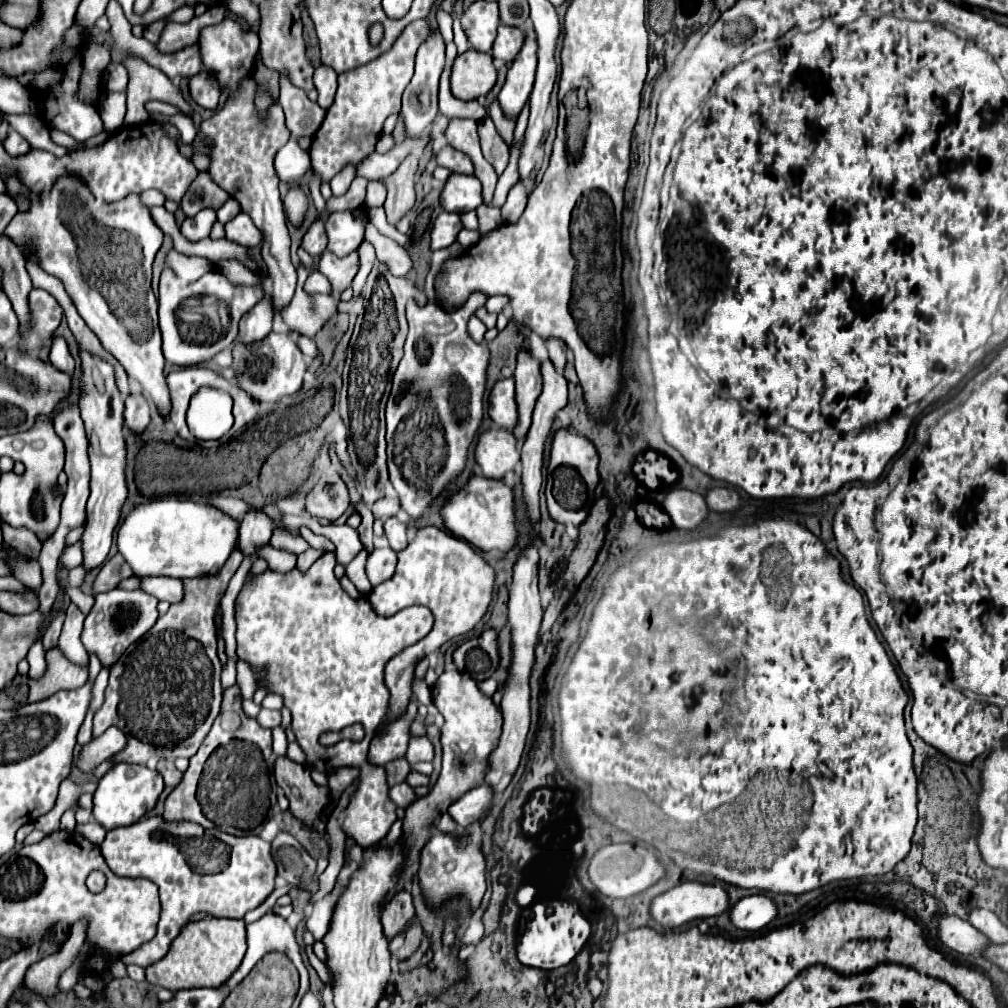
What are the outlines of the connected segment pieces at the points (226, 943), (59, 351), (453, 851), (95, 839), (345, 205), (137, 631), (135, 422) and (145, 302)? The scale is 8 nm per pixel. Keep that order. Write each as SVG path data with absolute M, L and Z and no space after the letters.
M203 919L187 923L183 931L173 939L169 953L145 969L147 981L169 991L193 989L193 987L221 987L241 965L247 951L245 921L243 919Z
M57 337L57 339L53 341L51 353L49 353L49 361L51 361L59 371L63 371L63 373L73 375L73 371L75 371L75 359L71 357L71 353L69 353L69 349L67 349L67 343L65 343L65 339L61 339L61 337Z
M437 833L433 835L427 845L421 851L421 865L419 865L419 881L423 887L423 895L429 901L429 905L437 907L447 897L463 895L469 899L471 907L479 907L483 893L485 893L485 855L481 851L481 845L473 843L471 837L463 839L455 833Z
M89 821L87 825L77 825L77 831L95 845L101 845L105 839L105 833L107 833L107 829L101 827L97 821Z
M355 177L349 191L341 197L331 197L327 201L327 209L333 211L349 211L349 209L357 209L365 203L365 191L367 191L367 179L365 177Z
M113 589L107 593L99 593L95 597L93 613L87 615L85 619L85 629L81 635L81 641L85 643L87 651L97 653L103 665L111 667L123 653L125 649L141 639L157 621L157 599L153 595L147 595L145 591L125 591L125 589Z
M133 391L125 399L125 427L133 435L141 435L149 427L149 423L151 423L151 405L139 391Z
M7 173L3 181L9 197L29 199L29 211L17 211L3 235L9 237L21 253L27 253L45 273L57 277L63 283L79 315L85 319L87 327L99 337L103 349L109 351L123 365L129 379L135 381L141 387L143 395L155 405L155 413L165 423L169 423L171 401L163 373L165 357L161 351L161 333L157 325L157 299L151 291L151 265L155 253L163 243L163 233L153 223L149 209L141 203L141 195L131 193L117 203L97 203L87 183L73 173L55 181L45 195L29 191L29 187L25 187L25 183L15 173Z

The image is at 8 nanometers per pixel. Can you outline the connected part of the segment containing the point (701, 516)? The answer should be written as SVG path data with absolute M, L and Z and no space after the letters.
M673 487L667 491L663 509L673 519L673 525L679 529L697 529L709 515L707 501L701 493Z

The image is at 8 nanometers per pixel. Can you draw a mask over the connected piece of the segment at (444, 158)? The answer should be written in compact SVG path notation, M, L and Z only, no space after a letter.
M441 147L437 153L437 161L439 161L439 165L451 169L453 173L461 173L461 175L473 173L473 163L469 163L467 155L461 155L461 153L453 151L451 147Z

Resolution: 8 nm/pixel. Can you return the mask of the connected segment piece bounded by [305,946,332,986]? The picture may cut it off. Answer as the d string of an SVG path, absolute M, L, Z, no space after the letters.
M306 946L306 953L308 956L309 963L316 970L322 982L327 986L330 984L332 974L329 968L324 962L318 959L318 957L314 954L311 946Z

